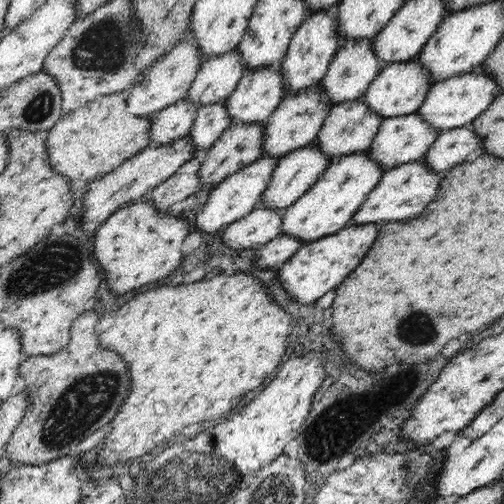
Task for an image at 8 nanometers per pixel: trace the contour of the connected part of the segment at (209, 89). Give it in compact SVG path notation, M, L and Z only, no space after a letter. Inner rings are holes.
M240 47L210 56L200 66L188 90L188 99L201 103L201 106L227 100L247 69Z

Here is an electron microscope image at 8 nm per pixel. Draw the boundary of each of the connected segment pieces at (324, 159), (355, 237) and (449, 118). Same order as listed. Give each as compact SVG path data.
M318 143L294 149L279 160L260 205L288 208L320 180L331 161L332 158L320 149Z
M350 223L334 234L312 239L278 268L279 279L286 290L302 304L316 302L328 290L340 286L352 270L360 266L364 256L376 242L381 223Z
M481 70L463 72L435 82L426 95L426 100L418 108L418 113L436 127L438 132L444 129L470 125L481 115L503 91L494 73Z

